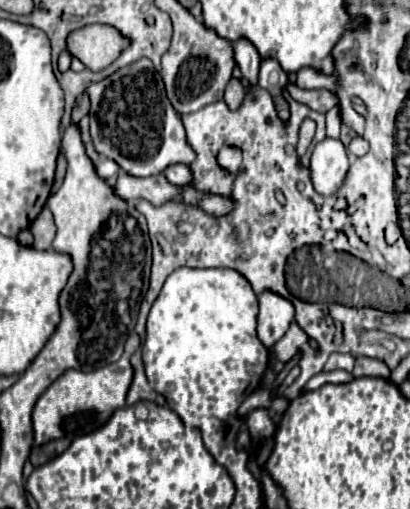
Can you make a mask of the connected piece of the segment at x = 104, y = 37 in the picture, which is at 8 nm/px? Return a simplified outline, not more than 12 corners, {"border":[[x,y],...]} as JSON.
{"border":[[108,24],[68,36],[68,52],[92,72],[130,40]]}

